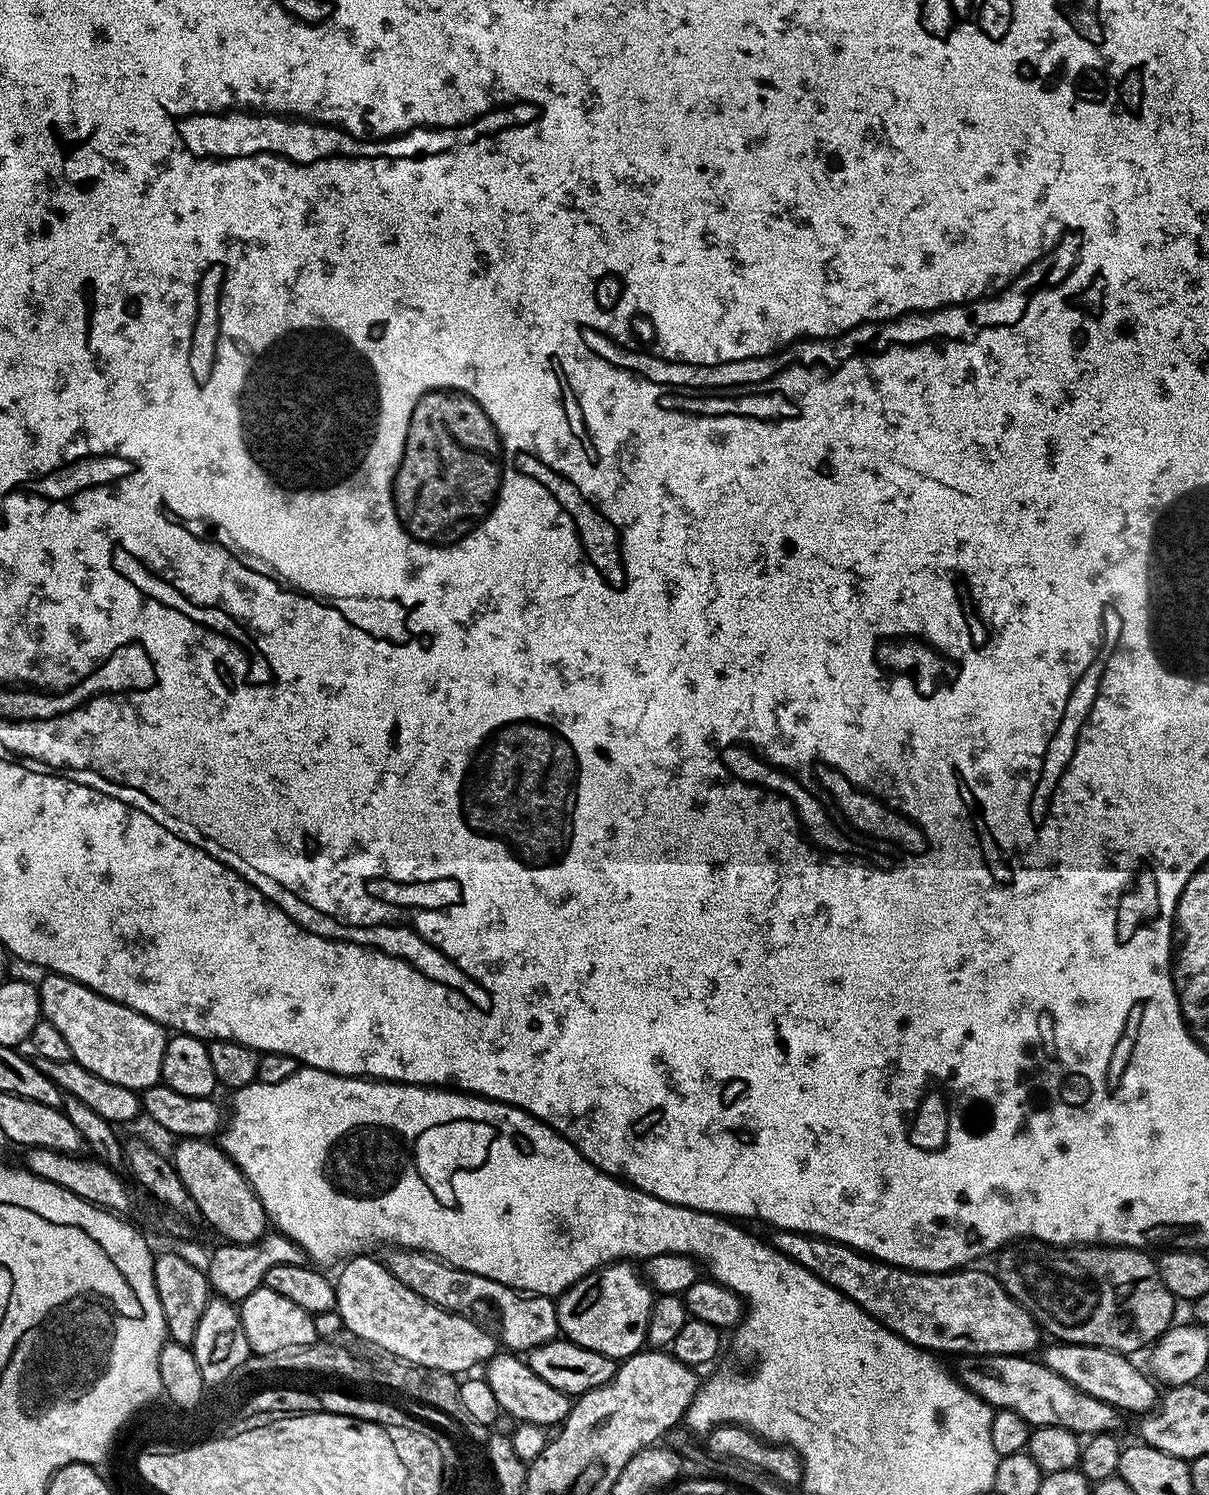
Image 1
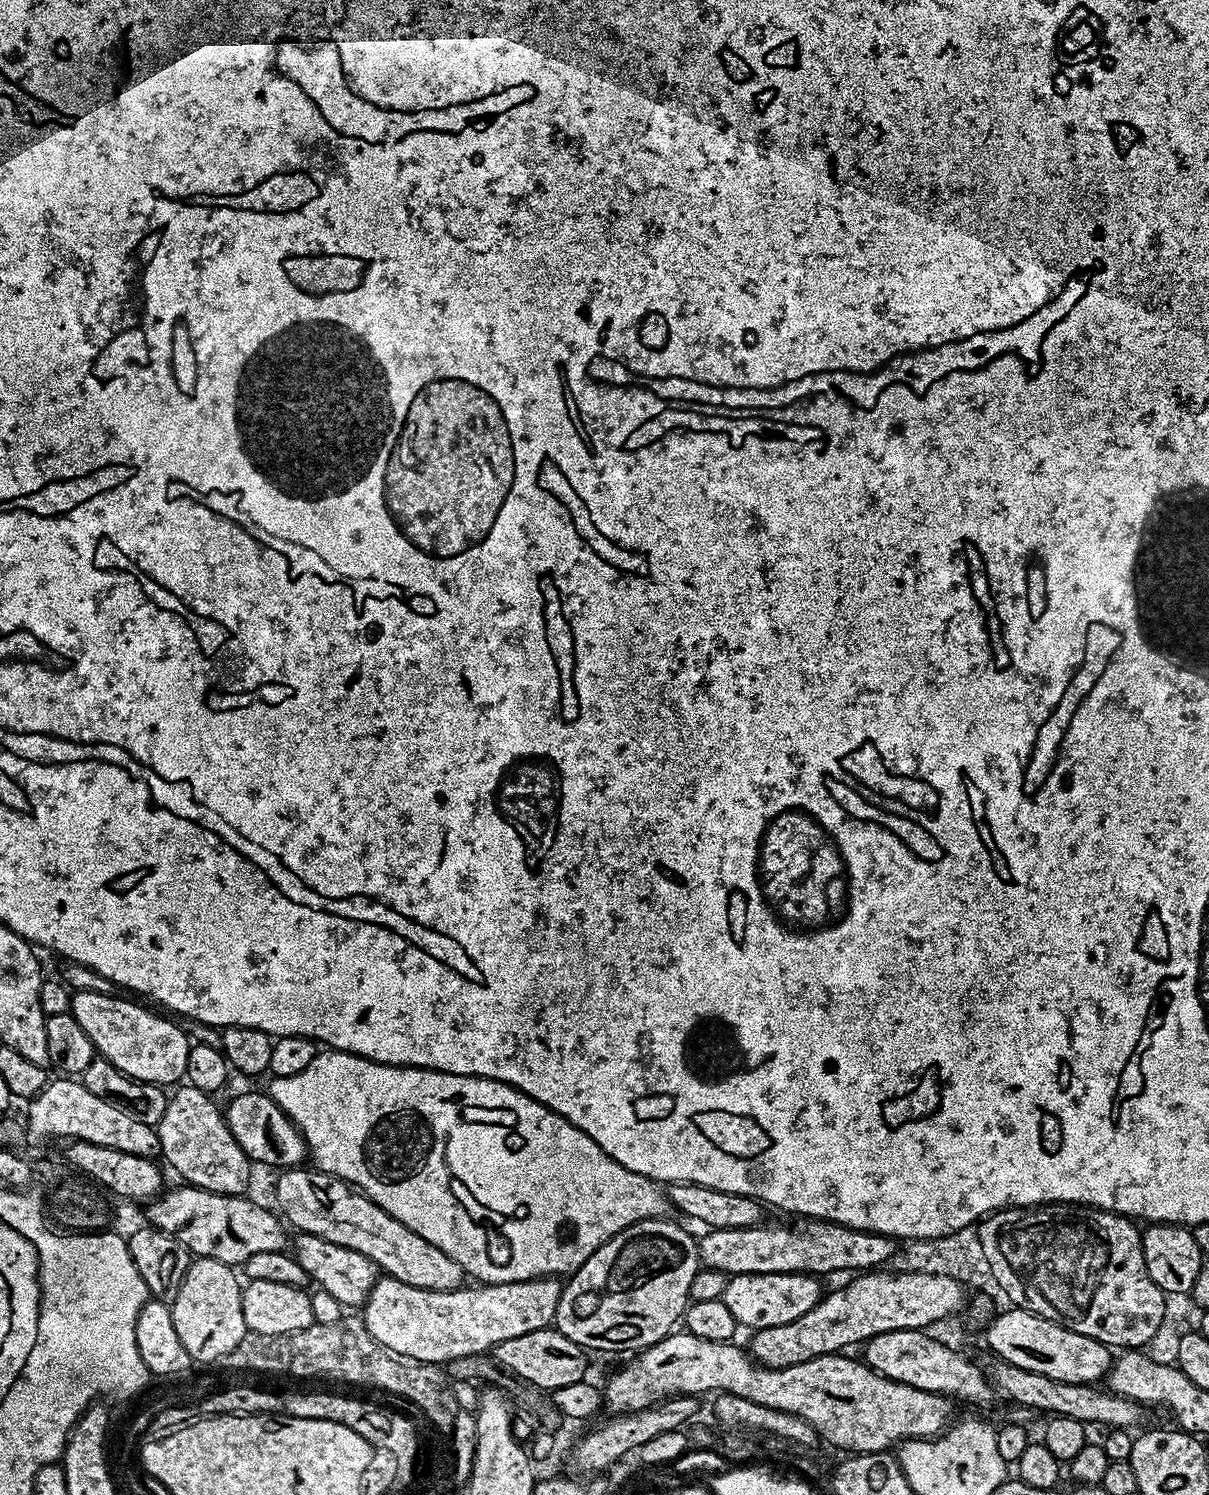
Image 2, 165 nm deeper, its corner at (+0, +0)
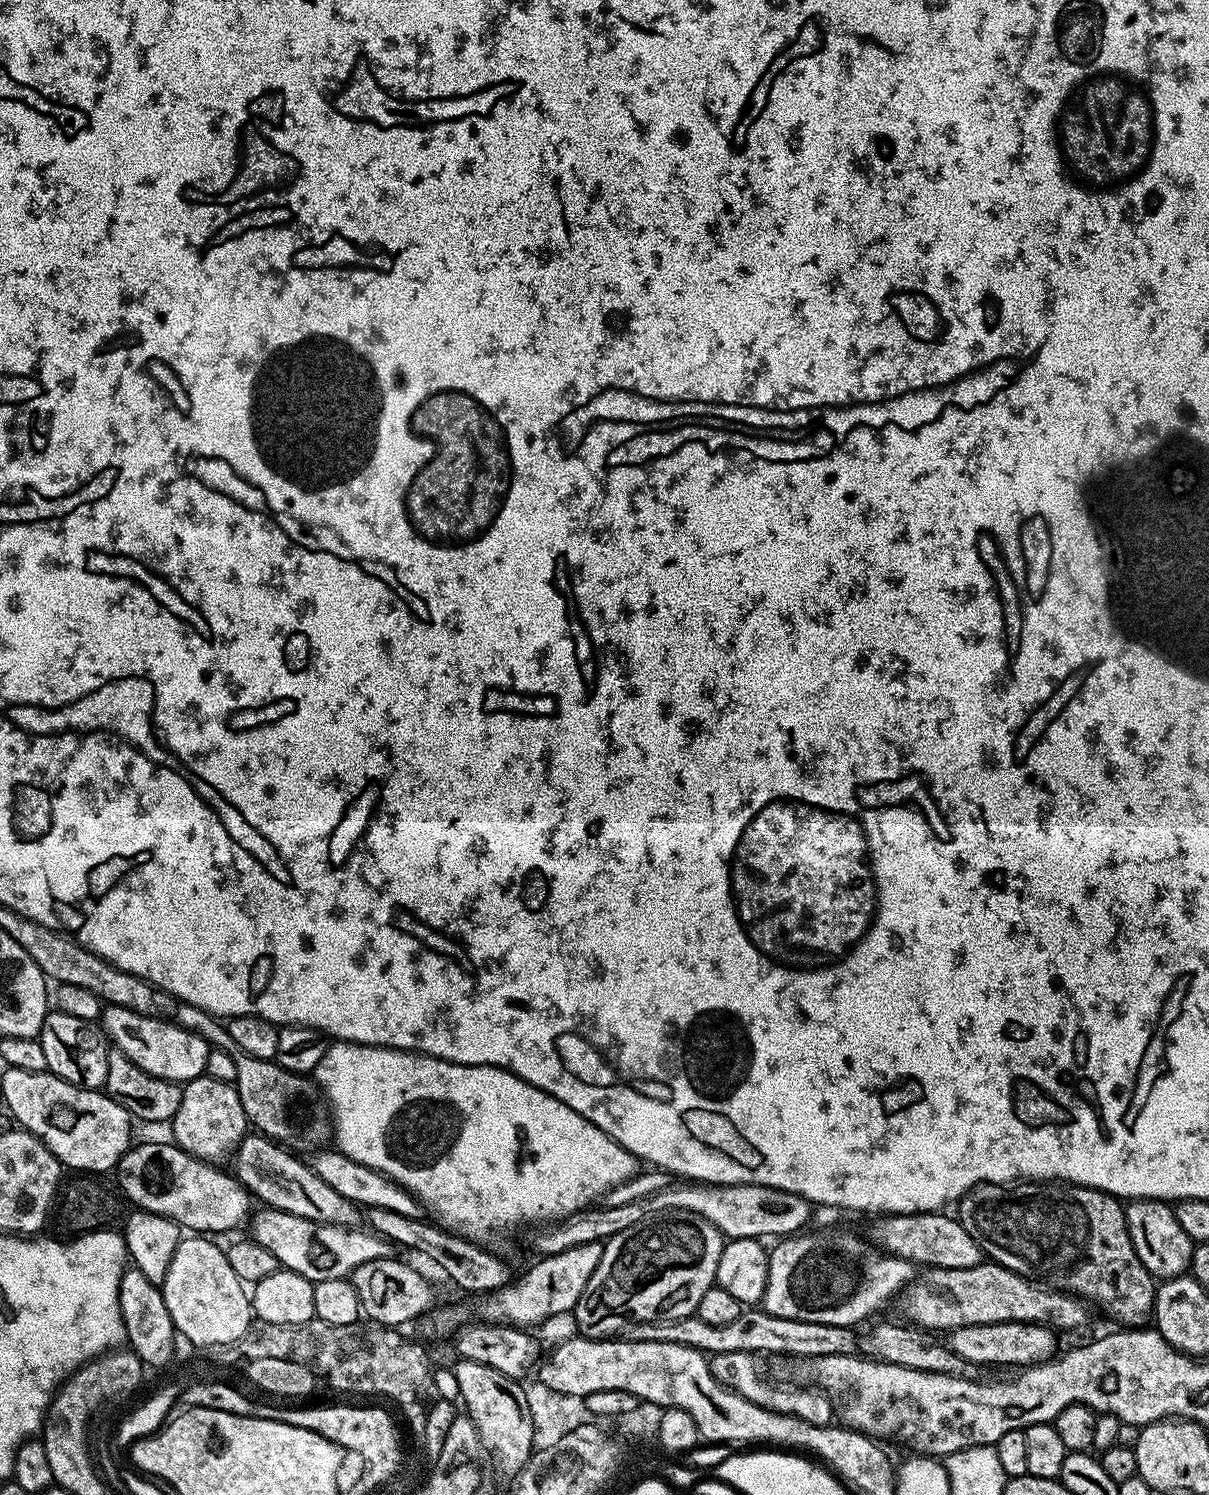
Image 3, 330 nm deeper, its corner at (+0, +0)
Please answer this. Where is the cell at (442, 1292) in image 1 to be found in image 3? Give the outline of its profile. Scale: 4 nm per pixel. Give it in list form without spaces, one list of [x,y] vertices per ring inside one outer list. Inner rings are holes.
[[[249,1134],[234,1153],[234,1175],[261,1205],[298,1214],[298,1218],[310,1218],[323,1224],[359,1225],[362,1220],[361,1209],[342,1198],[338,1190],[326,1186],[326,1182],[318,1178],[313,1168],[305,1161],[303,1164],[296,1156],[299,1155],[293,1154],[276,1141],[269,1140],[267,1136]]]

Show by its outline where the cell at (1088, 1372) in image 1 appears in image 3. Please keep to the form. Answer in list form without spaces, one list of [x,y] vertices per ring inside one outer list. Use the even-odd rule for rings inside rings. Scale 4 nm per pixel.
[[[998,1322],[997,1324],[971,1324],[949,1328],[946,1332],[946,1343],[954,1354],[966,1358],[968,1364],[1016,1364],[1027,1366],[1041,1364],[1057,1355],[1057,1333],[1043,1324],[1027,1324],[1026,1322]]]

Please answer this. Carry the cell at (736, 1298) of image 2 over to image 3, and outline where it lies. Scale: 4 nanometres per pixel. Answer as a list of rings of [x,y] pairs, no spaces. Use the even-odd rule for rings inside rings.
[[[824,1228],[821,1232],[785,1236],[771,1245],[768,1254],[768,1281],[764,1291],[764,1311],[778,1318],[794,1318],[798,1322],[822,1322],[830,1326],[852,1328],[859,1320],[875,1314],[879,1308],[895,1301],[900,1291],[914,1279],[914,1265],[890,1255],[848,1228]]]

